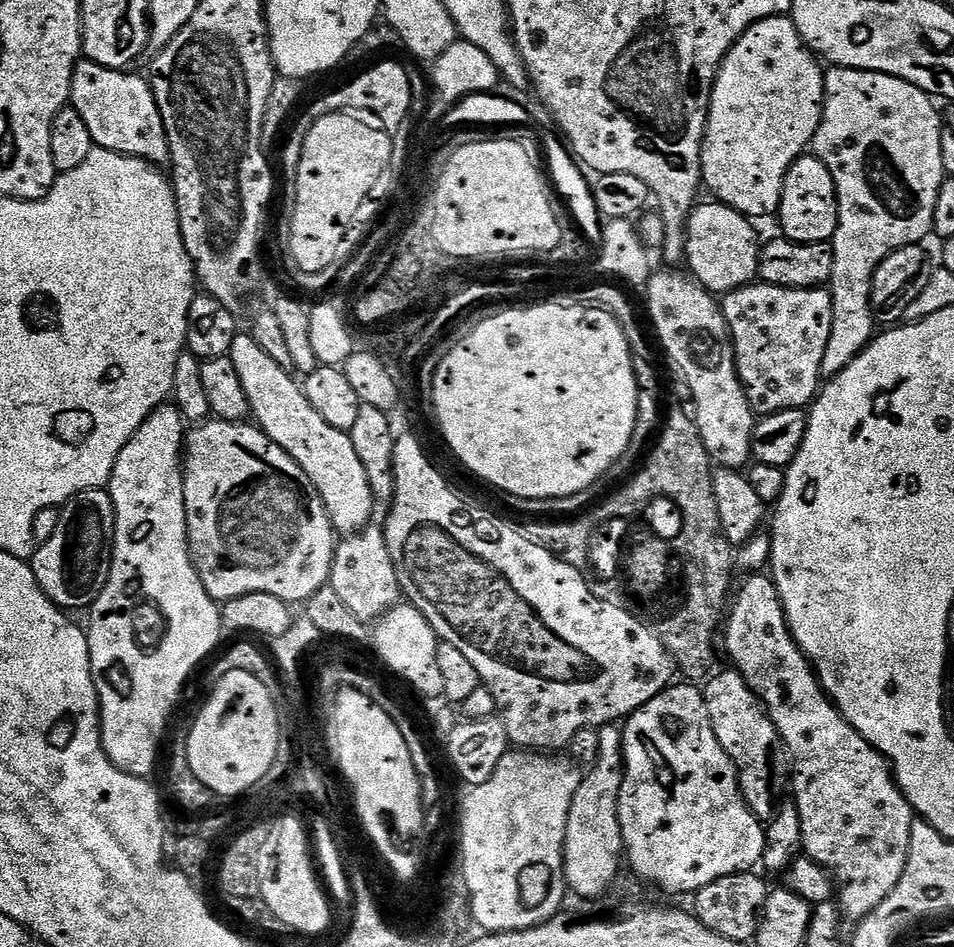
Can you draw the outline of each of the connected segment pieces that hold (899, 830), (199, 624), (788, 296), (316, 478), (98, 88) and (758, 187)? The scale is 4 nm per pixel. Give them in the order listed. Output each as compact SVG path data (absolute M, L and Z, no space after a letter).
M752 574L745 580L748 581L741 588L739 585L735 589L722 632L722 644L728 647L728 656L736 663L733 664L735 671L752 687L753 694L760 699L764 711L774 722L779 739L792 755L791 795L802 822L803 855L828 871L838 889L841 913L847 919L849 916L852 922L859 922L887 898L894 886L898 886L898 878L902 878L902 870L906 870L914 813L910 802L896 787L892 769L884 755L872 748L870 742L866 742L866 738L846 722L836 705L825 696L812 663L788 629L788 619L771 575Z
M165 402L159 408L155 408L138 426L134 438L122 446L122 454L118 454L118 462L114 462L112 481L109 482L107 491L112 496L114 510L116 511L116 537L112 543L112 565L110 566L110 578L106 578L106 586L102 594L93 602L90 609L86 631L88 633L88 645L90 646L90 662L96 678L96 692L100 696L100 738L104 742L104 749L112 763L117 764L123 772L132 776L151 777L156 768L156 751L160 748L160 739L164 736L164 727L180 700L180 691L184 683L192 676L192 671L211 654L220 640L220 616L222 608L213 600L206 586L198 578L196 567L192 565L192 559L188 553L188 527L186 526L186 510L184 509L184 474L182 471L182 453L186 448L186 421L175 403Z
M753 282L744 288L723 293L722 307L738 366L738 378L750 398L757 417L778 414L778 410L807 409L816 399L821 387L822 358L826 342L830 342L830 326L834 326L834 302L827 287L787 288L763 282Z
M238 334L232 343L230 353L234 362L234 370L238 370L238 378L242 378L242 390L246 390L250 416L276 445L314 482L318 494L328 511L328 517L337 533L357 532L359 528L367 528L372 516L374 497L370 490L370 482L366 478L366 469L358 459L354 450L351 435L342 430L334 430L330 422L325 422L310 406L303 387L296 384L293 373L287 372L258 342L254 342L251 334Z
M87 58L81 59L76 65L74 78L72 79L71 107L82 114L86 126L90 129L93 145L97 148L106 148L115 152L125 152L127 156L139 156L164 166L169 163L168 134L162 120L162 114L158 108L156 96L152 92L152 85L147 79L135 76L132 70L107 68L98 62Z
M787 15L771 16L765 20L760 20L757 24L751 24L744 31L742 39L728 51L728 56L724 59L720 66L720 72L716 75L716 85L712 88L712 104L708 107L708 125L704 131L704 145L702 146L702 174L704 175L702 184L707 191L709 188L716 195L713 197L719 203L727 204L729 208L736 212L742 212L749 218L757 218L756 216L775 217L779 213L786 174L792 163L809 151L824 113L824 77L826 72L823 67L820 69L819 63L821 64L821 61L818 59L817 53L805 44L796 24Z

